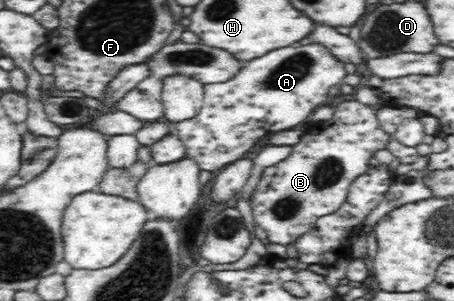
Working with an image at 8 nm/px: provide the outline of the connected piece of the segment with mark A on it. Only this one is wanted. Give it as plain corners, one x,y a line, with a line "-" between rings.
315,41
307,45
298,43
268,51
261,57
242,62
239,71
235,71
235,75
231,75
231,79
223,80
223,83
203,84
201,111
194,118
177,122
175,125
176,137
183,142
186,157
191,158
200,170
213,172
241,159
243,153
258,148
257,143
261,139
303,125
314,109
327,103
329,89
342,83
347,75
344,64
324,45

